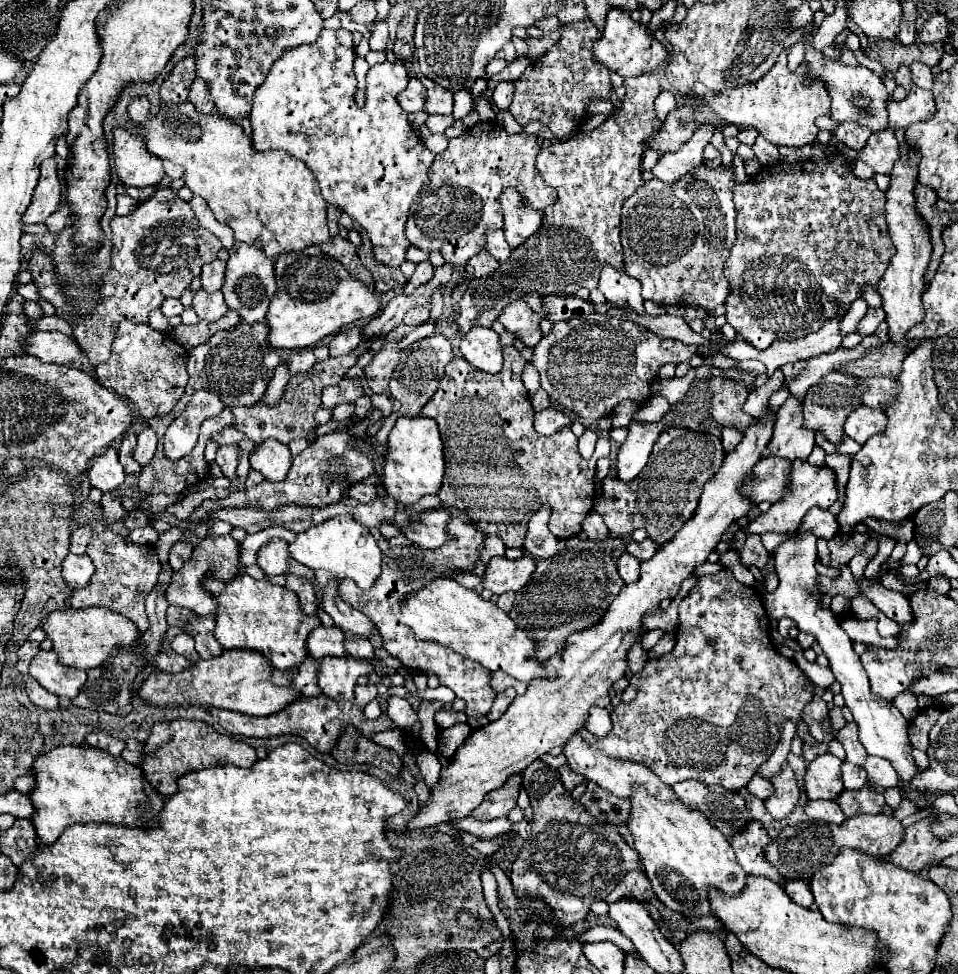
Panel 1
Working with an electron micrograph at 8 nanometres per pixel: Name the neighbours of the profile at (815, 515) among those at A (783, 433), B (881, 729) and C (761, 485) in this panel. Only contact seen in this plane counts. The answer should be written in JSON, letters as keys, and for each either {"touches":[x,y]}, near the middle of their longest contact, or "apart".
{"A":"apart","B":{"touches":[809,532]},"C":"apart"}

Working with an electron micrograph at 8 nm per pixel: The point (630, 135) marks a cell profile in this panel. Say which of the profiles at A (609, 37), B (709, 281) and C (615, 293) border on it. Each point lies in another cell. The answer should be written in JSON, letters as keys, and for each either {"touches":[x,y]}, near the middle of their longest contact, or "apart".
{"A":{"touches":[640,74]},"B":{"touches":[620,222]},"C":{"touches":[603,268]}}

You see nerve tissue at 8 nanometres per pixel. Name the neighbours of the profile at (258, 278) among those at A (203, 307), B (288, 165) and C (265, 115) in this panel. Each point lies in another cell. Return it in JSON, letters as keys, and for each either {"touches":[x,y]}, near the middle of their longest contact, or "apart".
{"A":{"touches":[224,300]},"B":{"touches":[264,251]},"C":"apart"}

